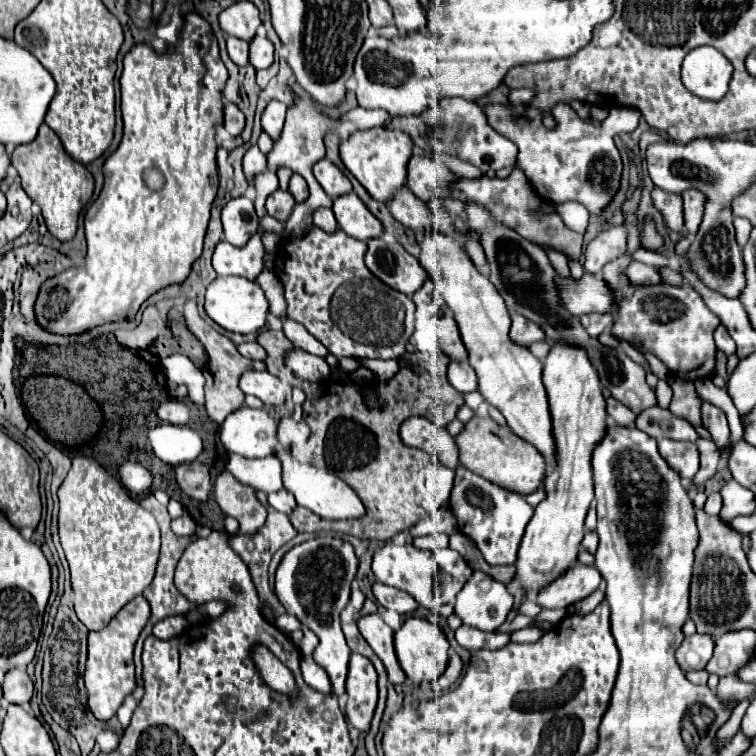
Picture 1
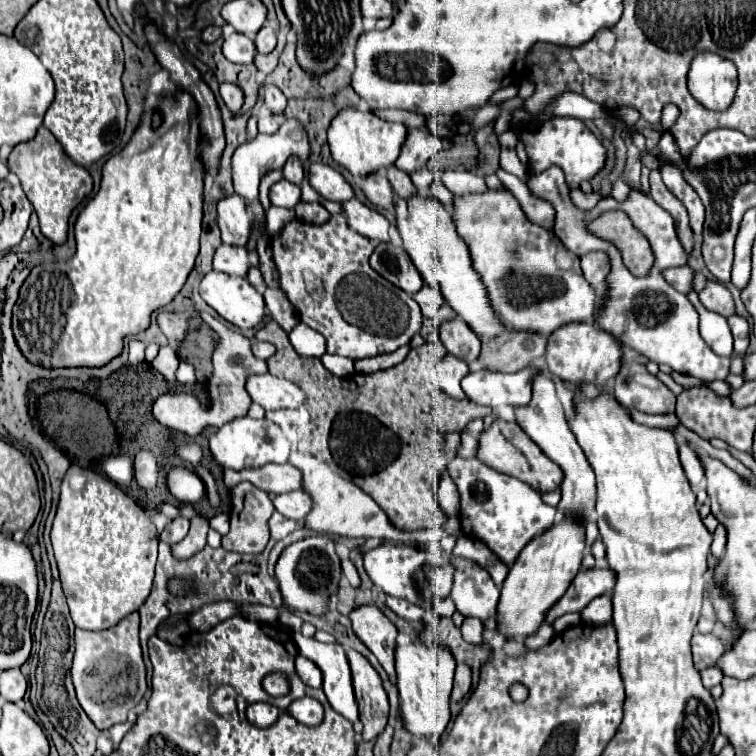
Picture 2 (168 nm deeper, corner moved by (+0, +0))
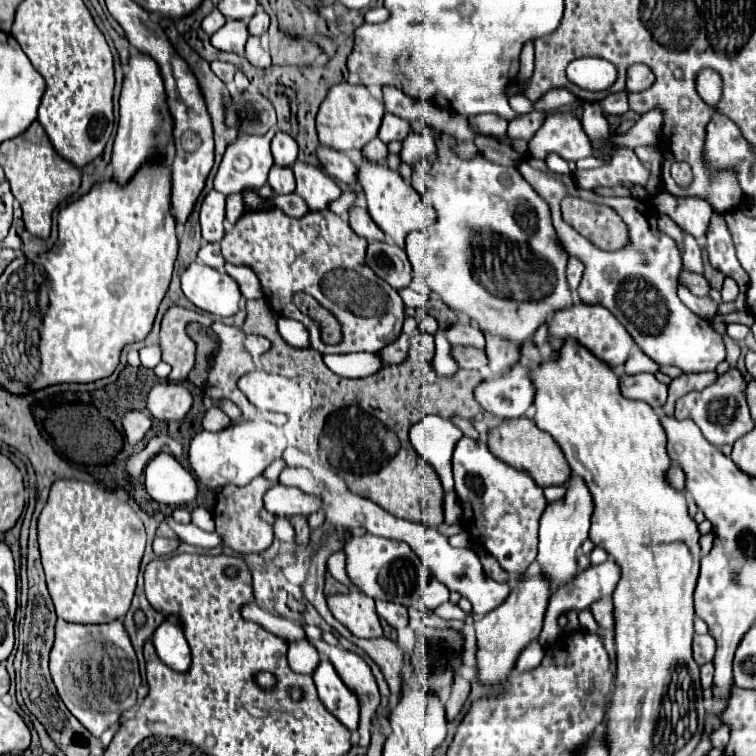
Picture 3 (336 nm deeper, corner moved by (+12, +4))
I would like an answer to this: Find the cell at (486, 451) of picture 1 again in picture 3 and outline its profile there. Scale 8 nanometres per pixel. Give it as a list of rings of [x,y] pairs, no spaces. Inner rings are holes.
[[[520,417],[516,421],[502,421],[498,427],[490,429],[488,445],[492,447],[492,453],[502,457],[504,463],[508,463],[514,469],[520,469],[524,473],[532,473],[532,479],[538,481],[542,487],[548,485],[564,485],[572,477],[572,469],[556,441],[552,441],[550,433],[544,433],[536,427],[534,421]]]

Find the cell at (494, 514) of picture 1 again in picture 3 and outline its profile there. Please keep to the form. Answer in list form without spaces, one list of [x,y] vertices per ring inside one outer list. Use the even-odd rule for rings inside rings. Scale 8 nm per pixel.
[[[462,437],[454,447],[454,481],[456,493],[464,507],[462,527],[478,539],[484,549],[506,569],[512,577],[526,573],[536,559],[538,545],[538,521],[548,501],[544,489],[536,481],[498,457],[488,449],[488,443]]]

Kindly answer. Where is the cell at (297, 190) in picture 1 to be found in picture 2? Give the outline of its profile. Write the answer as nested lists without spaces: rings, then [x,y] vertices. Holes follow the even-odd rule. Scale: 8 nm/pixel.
[[[290,157],[290,159],[286,161],[286,165],[284,165],[282,171],[284,171],[284,179],[288,179],[288,181],[294,183],[294,185],[300,185],[302,179],[304,179],[302,165],[300,165],[300,161],[296,161],[296,157]]]

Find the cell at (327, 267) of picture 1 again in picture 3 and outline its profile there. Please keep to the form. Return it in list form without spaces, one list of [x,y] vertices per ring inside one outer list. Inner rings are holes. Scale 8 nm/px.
[[[278,207],[246,211],[220,245],[226,263],[246,265],[256,273],[266,301],[278,315],[304,321],[304,315],[292,303],[292,295],[304,291],[338,317],[344,333],[342,341],[338,345],[324,345],[318,337],[310,337],[314,349],[322,353],[368,349],[376,353],[398,339],[404,321],[400,295],[366,265],[366,239],[358,237],[332,211],[310,211],[298,219],[288,217]]]

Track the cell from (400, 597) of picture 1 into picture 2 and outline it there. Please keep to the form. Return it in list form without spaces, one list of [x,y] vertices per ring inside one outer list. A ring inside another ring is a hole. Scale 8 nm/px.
[[[386,595],[386,605],[402,619],[406,621],[414,621],[414,623],[420,623],[422,621],[422,615],[424,611],[418,607],[418,605],[412,605],[410,601],[406,599],[398,599],[398,597],[392,597],[392,595]]]

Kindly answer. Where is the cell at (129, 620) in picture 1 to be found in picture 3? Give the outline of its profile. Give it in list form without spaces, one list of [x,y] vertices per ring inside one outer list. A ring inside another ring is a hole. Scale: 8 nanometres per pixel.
[[[58,619],[56,639],[50,651],[50,675],[68,711],[94,737],[100,737],[110,725],[118,723],[122,711],[136,703],[136,691],[140,687],[136,653],[118,619],[104,625],[78,625]]]

